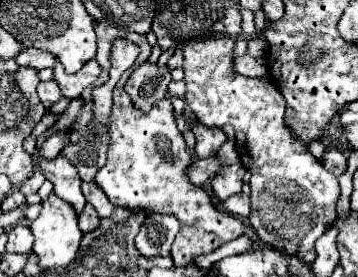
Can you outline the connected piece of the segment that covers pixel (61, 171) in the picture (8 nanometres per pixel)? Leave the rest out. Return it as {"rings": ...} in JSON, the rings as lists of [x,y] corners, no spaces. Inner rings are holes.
{"rings":[[[57,156],[55,160],[41,158],[39,168],[43,170],[45,178],[53,182],[55,194],[67,204],[71,204],[77,214],[81,214],[87,200],[81,194],[81,178],[77,174],[77,168],[65,156]]]}

